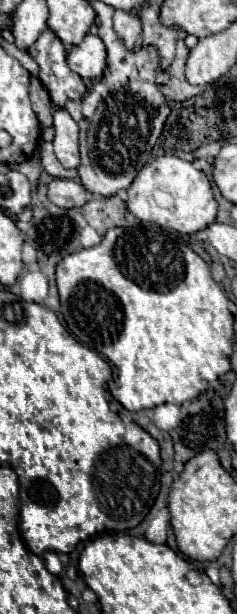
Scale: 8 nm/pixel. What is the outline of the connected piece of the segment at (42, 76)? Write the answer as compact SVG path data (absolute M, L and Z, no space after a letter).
M49 28L43 30L29 54L39 64L39 80L57 108L63 108L67 100L81 100L85 96L83 78L69 70L66 48Z

